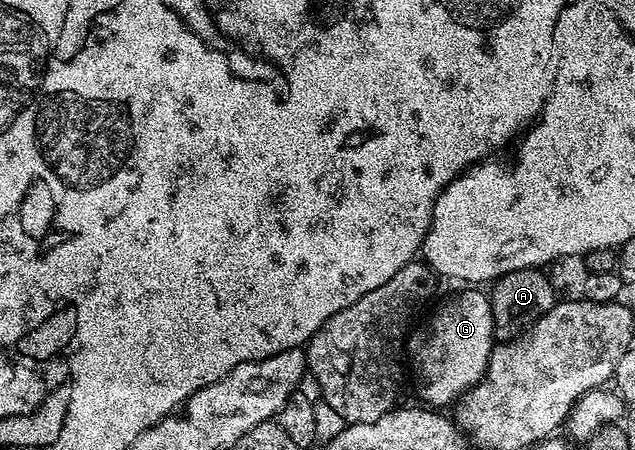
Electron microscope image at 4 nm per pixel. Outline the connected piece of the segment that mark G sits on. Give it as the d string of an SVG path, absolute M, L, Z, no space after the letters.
M469 288L473 289L459 294L458 297L451 298L446 305L438 307L437 314L429 321L429 330L426 331L425 338L421 341L421 346L413 353L413 361L417 364L418 371L421 372L421 397L425 400L422 402L426 406L452 406L465 390L470 389L476 381L481 380L481 376L484 375L485 368L489 362L489 357L493 354L495 348L495 340L493 341L495 326L491 315L491 307L489 306L489 298L484 292L480 293L477 290L480 288Z

